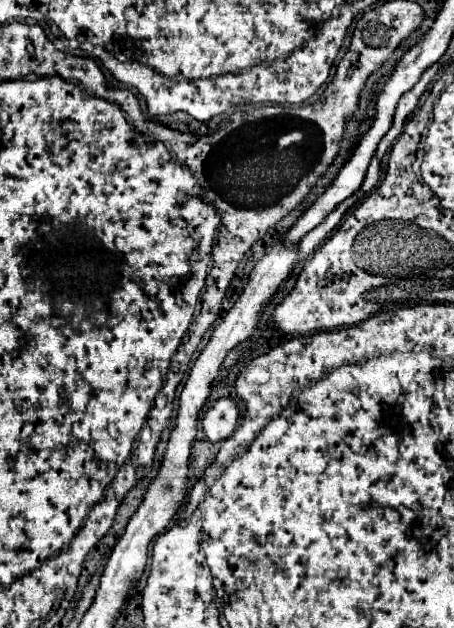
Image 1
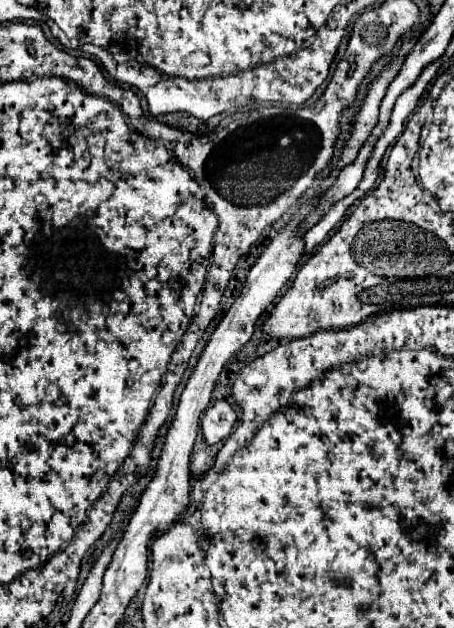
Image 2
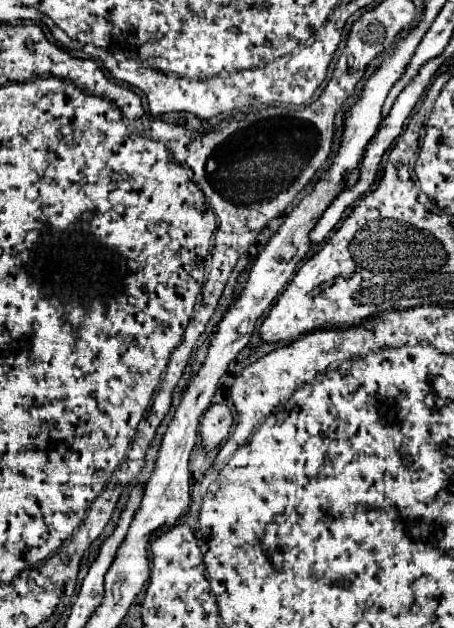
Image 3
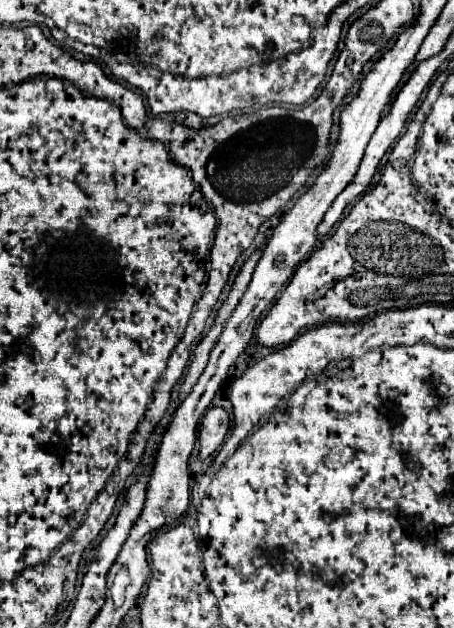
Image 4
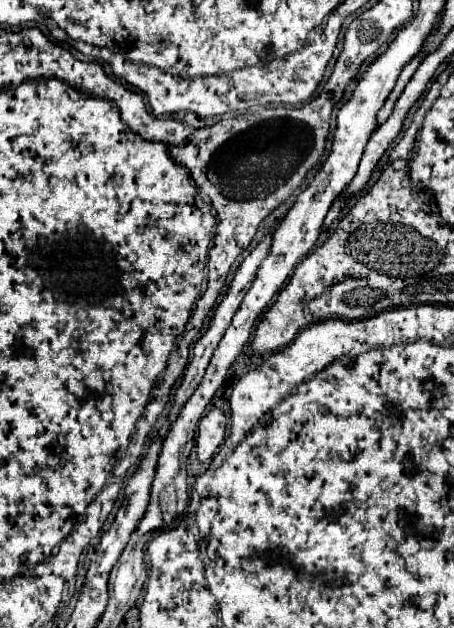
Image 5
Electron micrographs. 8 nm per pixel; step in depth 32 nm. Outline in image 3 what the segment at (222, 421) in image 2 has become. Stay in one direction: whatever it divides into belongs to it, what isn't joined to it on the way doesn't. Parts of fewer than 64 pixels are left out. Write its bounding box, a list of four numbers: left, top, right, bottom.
[200,404,234,454]

